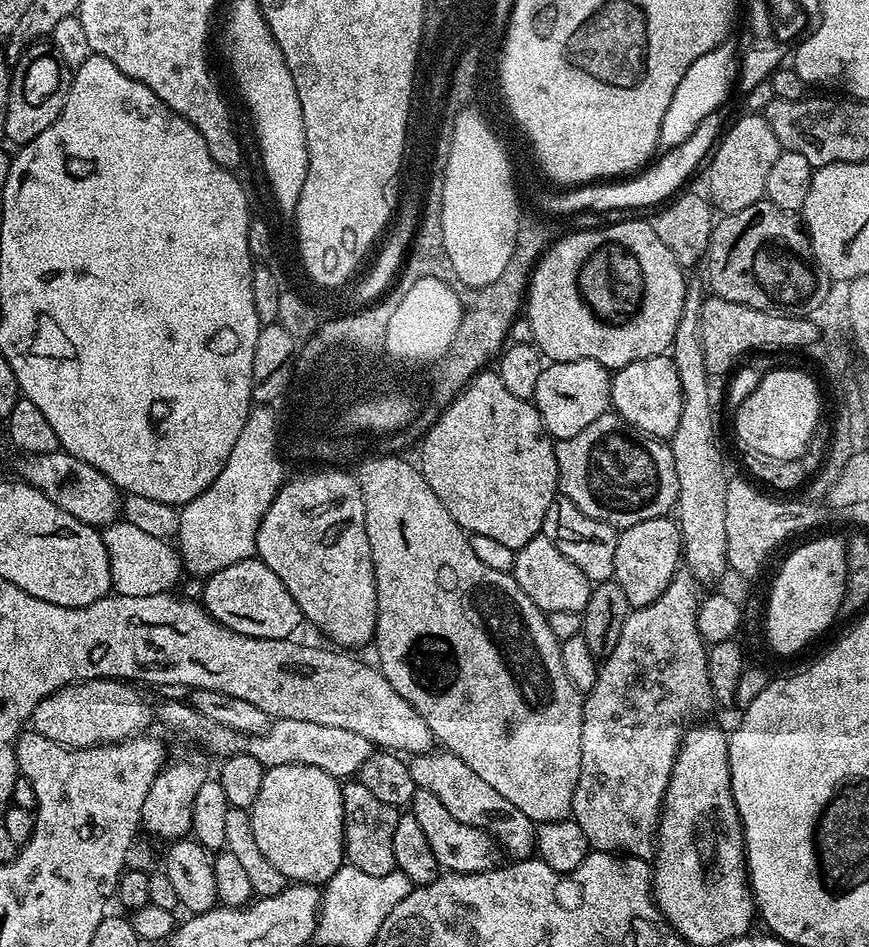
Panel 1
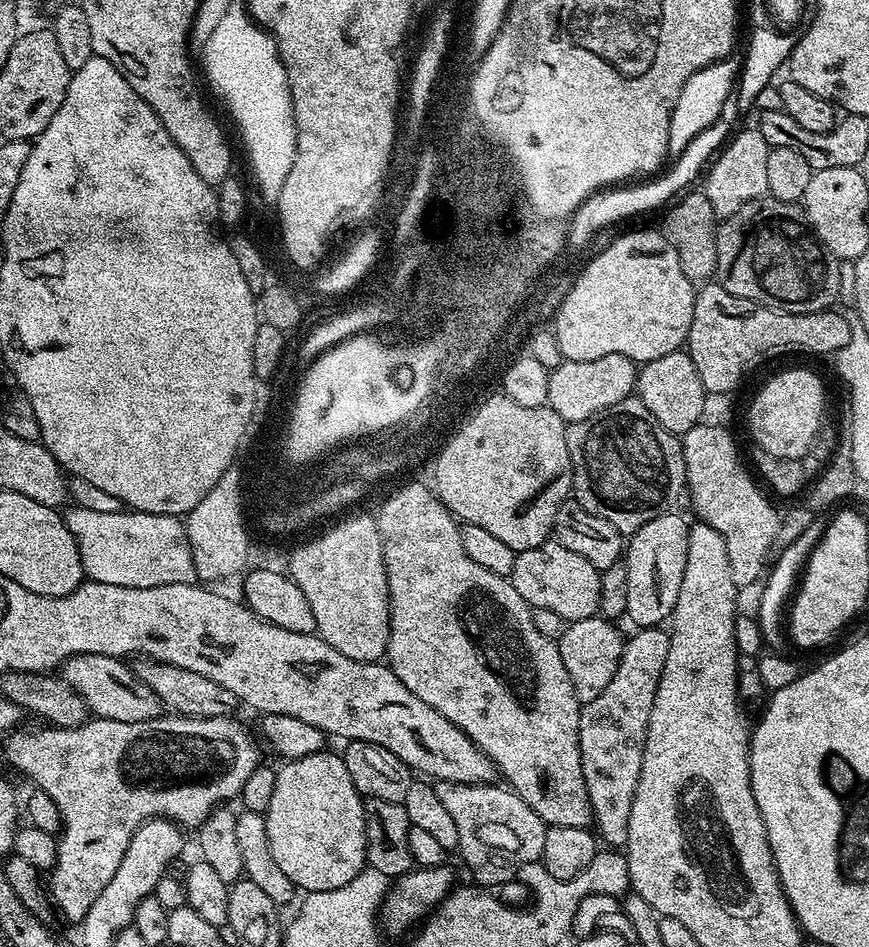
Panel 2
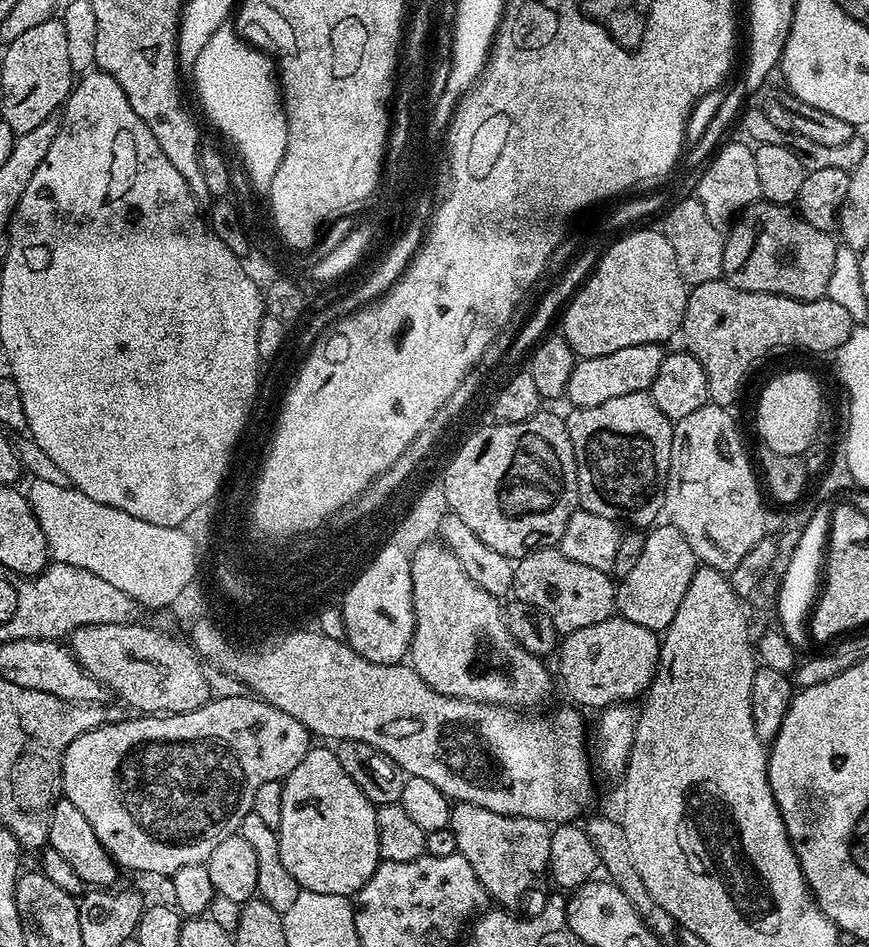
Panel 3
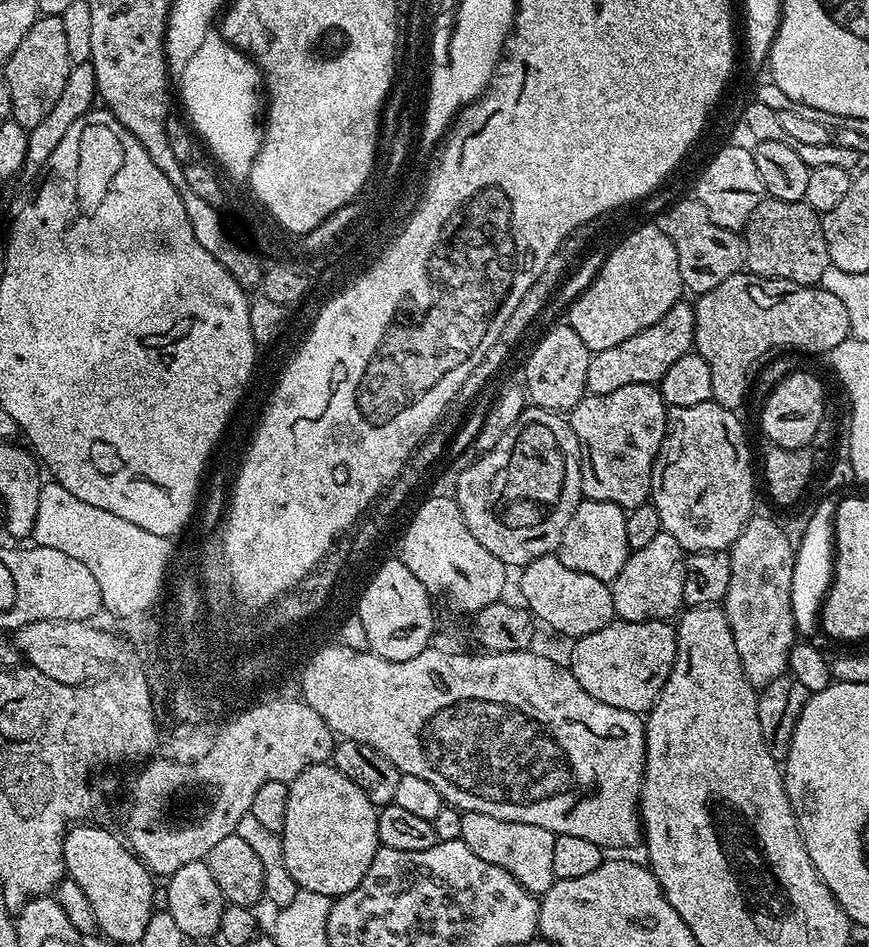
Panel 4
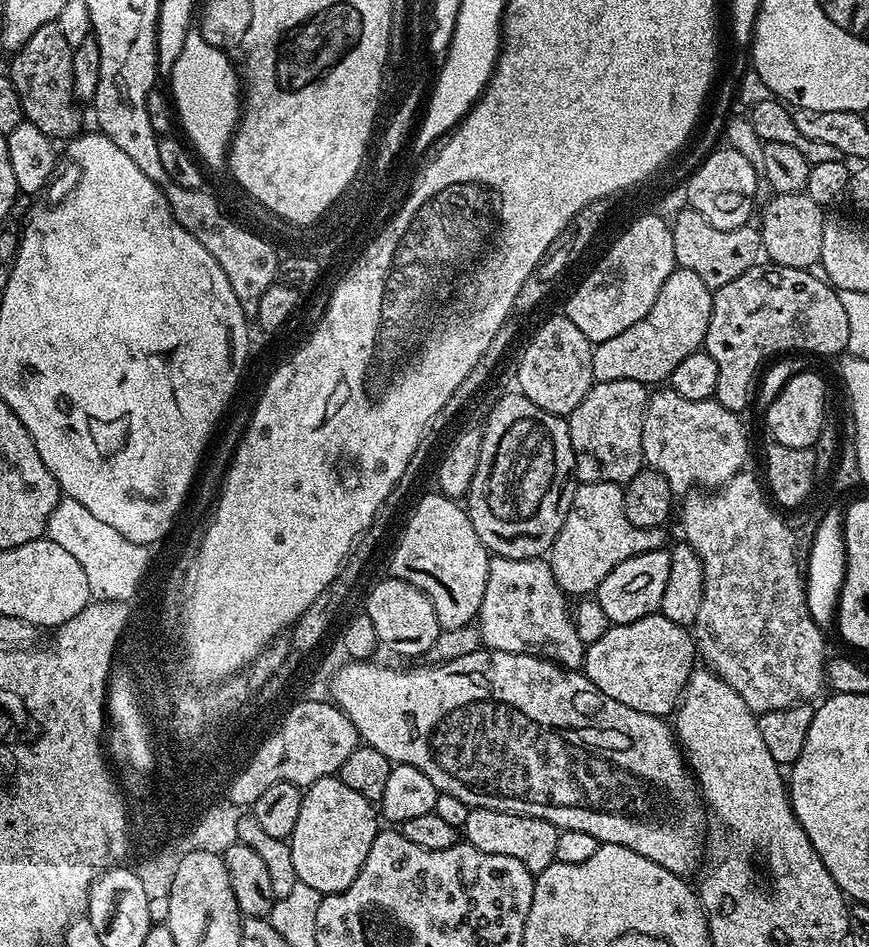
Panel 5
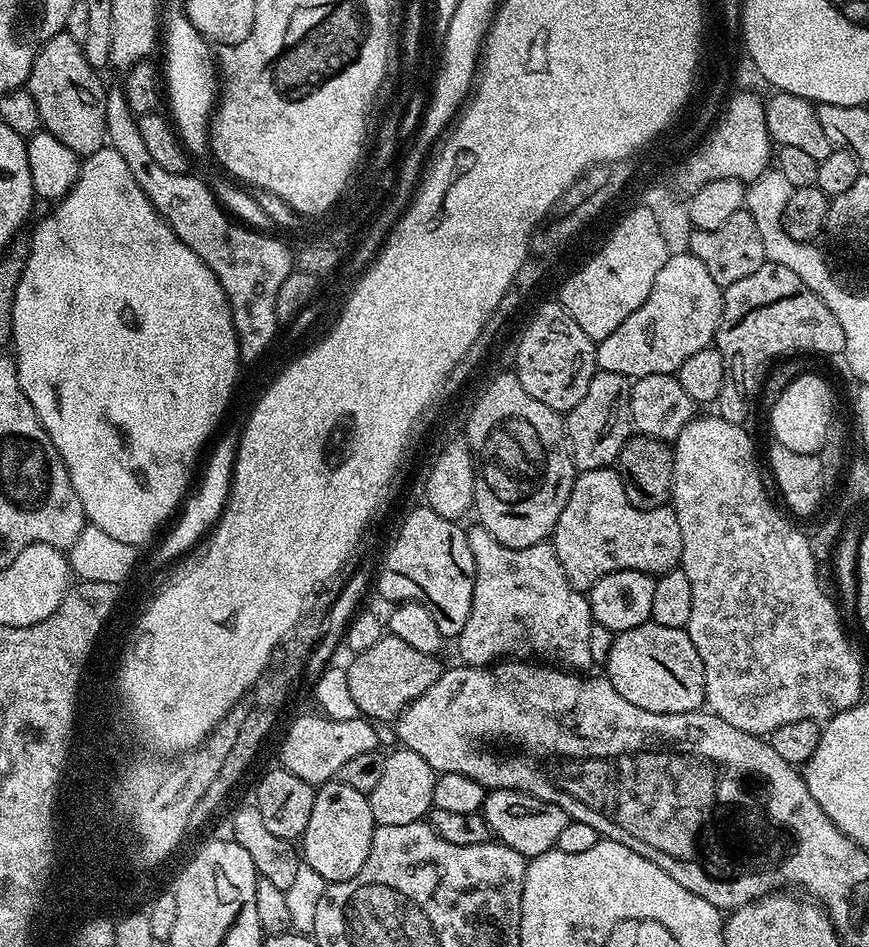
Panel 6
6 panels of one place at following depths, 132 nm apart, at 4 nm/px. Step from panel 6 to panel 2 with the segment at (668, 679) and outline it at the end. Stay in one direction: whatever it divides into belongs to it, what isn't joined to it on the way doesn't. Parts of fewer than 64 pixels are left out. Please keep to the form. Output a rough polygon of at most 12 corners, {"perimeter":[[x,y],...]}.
{"perimeter":[[597,614],[558,641],[581,705],[606,690],[626,636]]}

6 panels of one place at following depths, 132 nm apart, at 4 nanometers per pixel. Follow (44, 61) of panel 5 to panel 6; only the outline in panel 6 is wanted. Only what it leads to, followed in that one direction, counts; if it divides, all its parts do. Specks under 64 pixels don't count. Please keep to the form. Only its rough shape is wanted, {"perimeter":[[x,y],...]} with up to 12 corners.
{"perimeter":[[81,41],[41,44],[27,82],[43,131],[87,158],[105,147],[101,73]]}

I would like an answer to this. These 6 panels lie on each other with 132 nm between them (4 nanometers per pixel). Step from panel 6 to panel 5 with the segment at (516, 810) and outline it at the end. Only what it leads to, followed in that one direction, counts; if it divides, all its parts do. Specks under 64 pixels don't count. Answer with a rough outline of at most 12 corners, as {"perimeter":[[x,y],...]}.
{"perimeter":[[469,808],[462,836],[533,874],[556,863],[542,818]]}

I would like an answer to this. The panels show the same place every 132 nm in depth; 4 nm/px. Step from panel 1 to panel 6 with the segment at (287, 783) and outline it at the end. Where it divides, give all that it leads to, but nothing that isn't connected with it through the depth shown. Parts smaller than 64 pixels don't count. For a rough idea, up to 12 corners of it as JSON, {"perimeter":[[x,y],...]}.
{"perimeter":[[333,778],[316,788],[303,863],[354,878],[376,828],[367,795]]}

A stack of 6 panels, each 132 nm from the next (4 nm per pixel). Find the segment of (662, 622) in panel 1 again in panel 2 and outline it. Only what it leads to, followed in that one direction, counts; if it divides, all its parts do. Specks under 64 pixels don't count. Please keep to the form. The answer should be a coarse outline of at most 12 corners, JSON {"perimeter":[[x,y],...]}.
{"perimeter":[[633,631],[606,690],[580,710],[594,832],[628,843],[650,706],[670,654]]}

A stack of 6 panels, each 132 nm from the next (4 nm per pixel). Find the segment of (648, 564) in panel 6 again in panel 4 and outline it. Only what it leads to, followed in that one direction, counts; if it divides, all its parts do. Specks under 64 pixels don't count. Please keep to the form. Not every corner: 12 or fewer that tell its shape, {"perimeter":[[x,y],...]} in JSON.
{"perimeter":[[581,499],[562,566],[616,580],[630,555],[625,509]]}

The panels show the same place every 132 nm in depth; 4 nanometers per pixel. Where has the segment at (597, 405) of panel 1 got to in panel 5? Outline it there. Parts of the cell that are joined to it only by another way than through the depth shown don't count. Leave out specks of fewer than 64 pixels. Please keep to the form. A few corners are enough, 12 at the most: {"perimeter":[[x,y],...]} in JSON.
{"perimeter":[[676,267],[646,318],[593,347],[593,381],[663,385],[701,351],[712,293]]}

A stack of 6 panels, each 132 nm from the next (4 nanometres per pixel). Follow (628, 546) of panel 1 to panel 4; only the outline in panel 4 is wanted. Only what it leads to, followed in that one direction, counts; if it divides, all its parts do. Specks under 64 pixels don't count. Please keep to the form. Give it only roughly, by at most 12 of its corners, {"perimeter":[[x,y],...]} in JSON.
{"perimeter":[[661,530],[610,587],[617,617],[671,621],[685,550]]}

